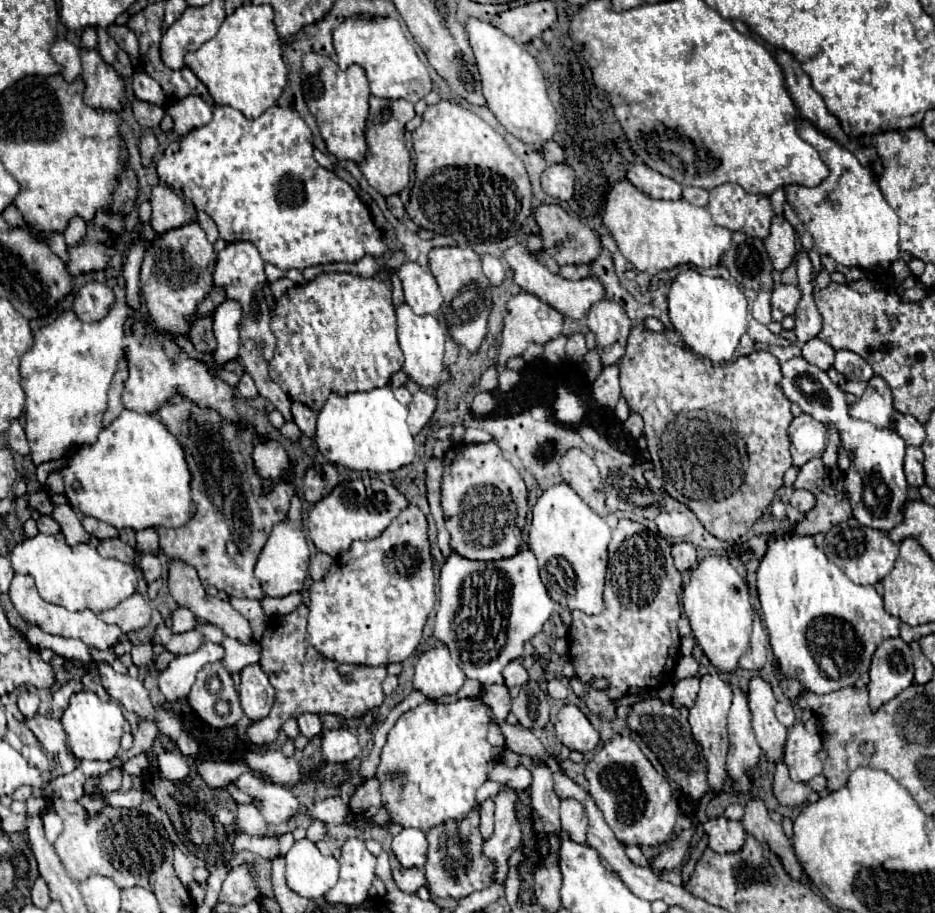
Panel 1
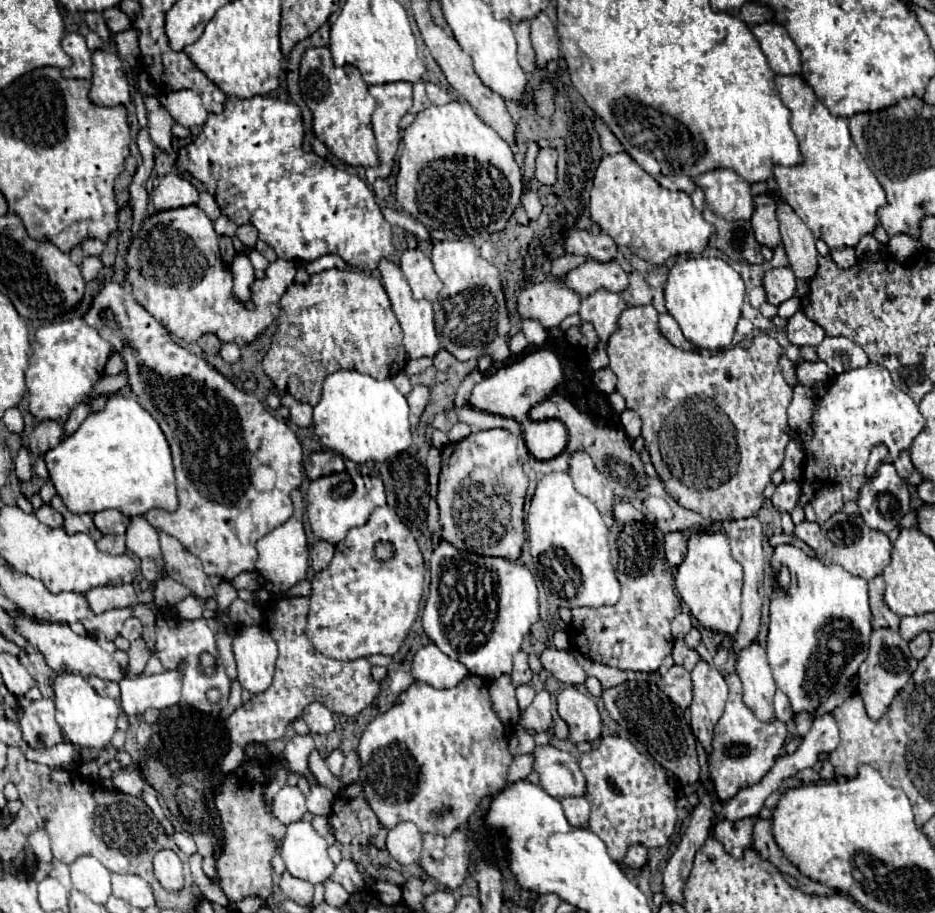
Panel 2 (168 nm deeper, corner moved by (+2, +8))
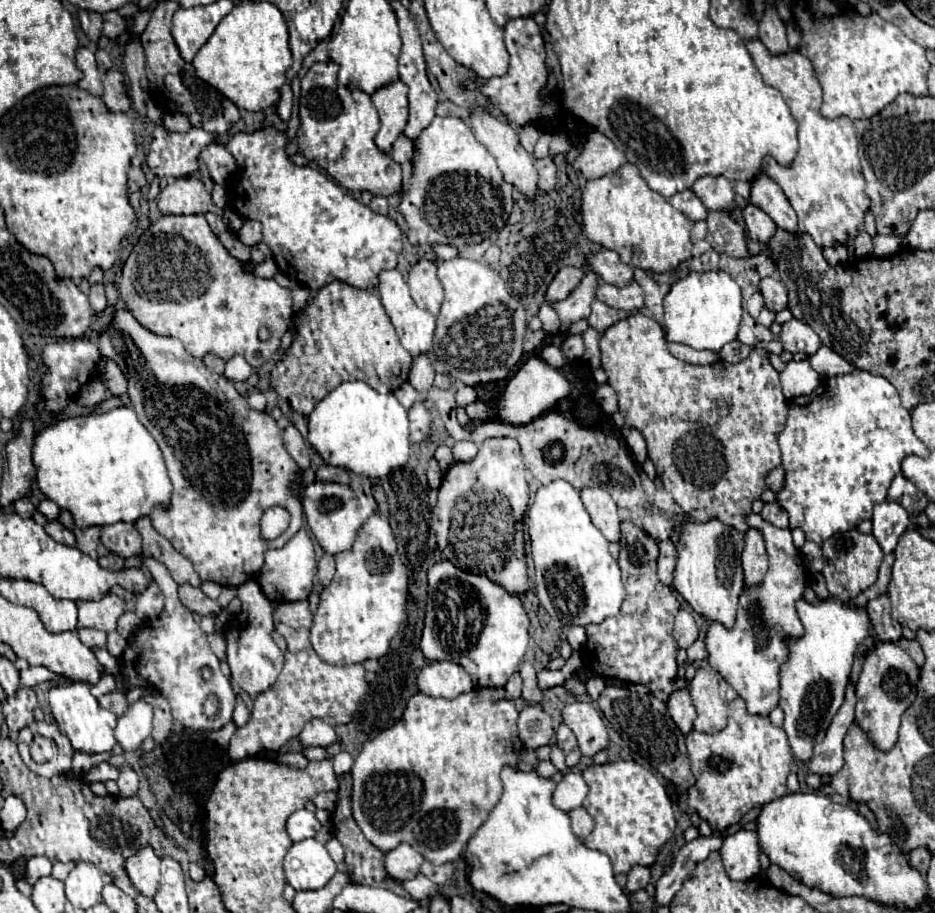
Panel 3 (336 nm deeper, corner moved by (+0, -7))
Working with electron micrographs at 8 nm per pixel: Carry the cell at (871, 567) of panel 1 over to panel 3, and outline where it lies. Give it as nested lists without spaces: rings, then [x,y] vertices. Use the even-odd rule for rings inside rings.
[[[851,529],[847,533],[835,533],[831,539],[823,543],[823,561],[825,561],[823,575],[827,581],[829,595],[841,601],[849,601],[877,581],[883,551],[873,535],[865,535],[857,529]]]

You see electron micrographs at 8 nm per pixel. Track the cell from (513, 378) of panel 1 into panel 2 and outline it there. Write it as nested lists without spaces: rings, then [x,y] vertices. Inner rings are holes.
[[[465,240],[435,242],[431,262],[435,266],[437,276],[443,280],[439,304],[445,312],[445,324],[437,332],[441,348],[451,352],[461,362],[475,360],[481,356],[491,356],[499,362],[507,360],[511,354],[511,318],[507,314],[505,294],[501,288],[497,266],[485,260],[479,254],[479,248]]]

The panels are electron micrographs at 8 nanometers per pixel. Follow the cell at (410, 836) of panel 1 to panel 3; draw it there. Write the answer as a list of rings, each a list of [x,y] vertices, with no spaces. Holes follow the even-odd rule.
[[[401,843],[393,851],[385,853],[385,869],[397,881],[413,879],[419,873],[423,861],[423,855],[419,855],[409,843]]]

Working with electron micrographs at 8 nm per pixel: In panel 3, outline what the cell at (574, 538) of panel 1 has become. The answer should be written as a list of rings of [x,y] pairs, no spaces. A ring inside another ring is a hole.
[[[559,479],[539,487],[529,509],[529,537],[535,561],[539,603],[563,625],[589,625],[617,615],[625,599],[621,571],[609,553],[609,541],[591,523],[579,491]]]

